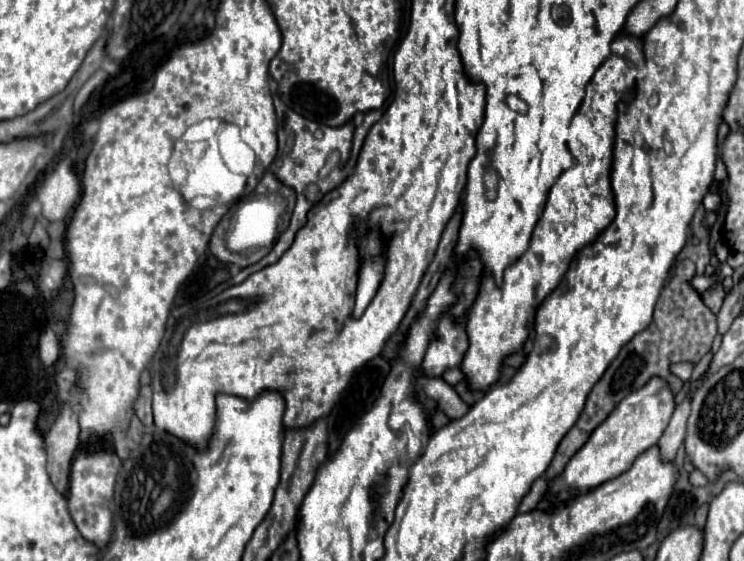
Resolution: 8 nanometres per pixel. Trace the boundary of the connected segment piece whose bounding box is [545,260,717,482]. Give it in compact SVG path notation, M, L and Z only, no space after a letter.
M681 260L675 266L675 276L671 282L663 288L657 304L655 304L655 314L653 322L647 330L637 334L631 342L627 342L617 358L611 362L611 366L605 370L603 378L593 386L593 390L587 396L585 410L581 412L579 420L575 426L565 434L561 440L553 462L545 470L545 480L553 482L561 470L567 466L567 462L573 458L573 454L589 440L591 432L607 418L607 414L633 390L641 388L651 376L661 376L665 378L675 392L683 388L683 382L675 378L669 372L669 364L673 362L693 362L697 364L701 356L705 356L711 350L713 338L717 334L717 320L715 314L703 304L699 292L691 286L691 278L695 274L695 264L691 260Z

